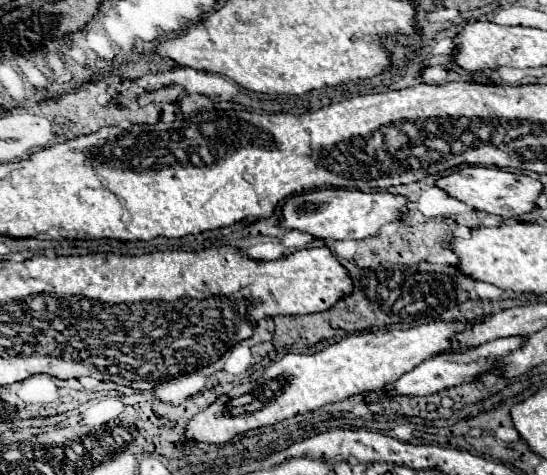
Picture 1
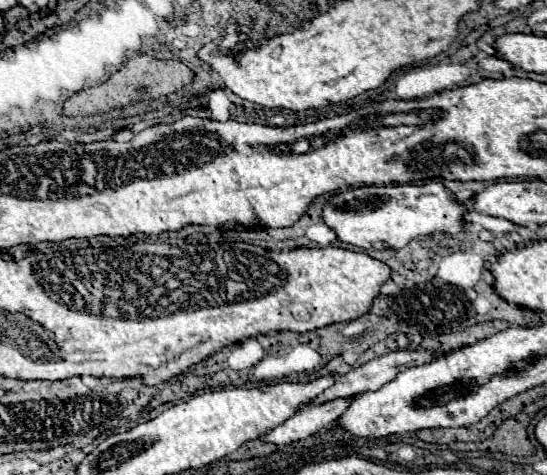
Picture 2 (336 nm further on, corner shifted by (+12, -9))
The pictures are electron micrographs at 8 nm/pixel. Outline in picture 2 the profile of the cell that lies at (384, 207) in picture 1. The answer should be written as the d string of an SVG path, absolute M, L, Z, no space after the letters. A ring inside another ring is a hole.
M442 183L430 185L382 185L348 189L326 201L322 223L326 223L342 243L368 249L400 249L414 237L436 231L458 233L464 223L464 207L456 203Z

